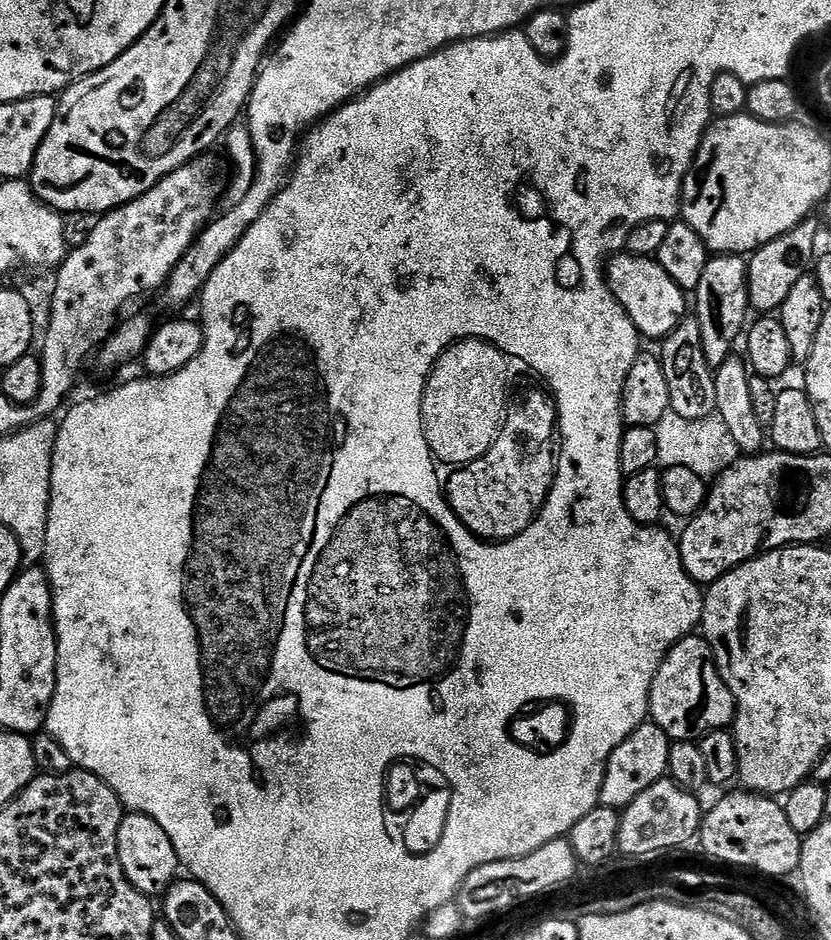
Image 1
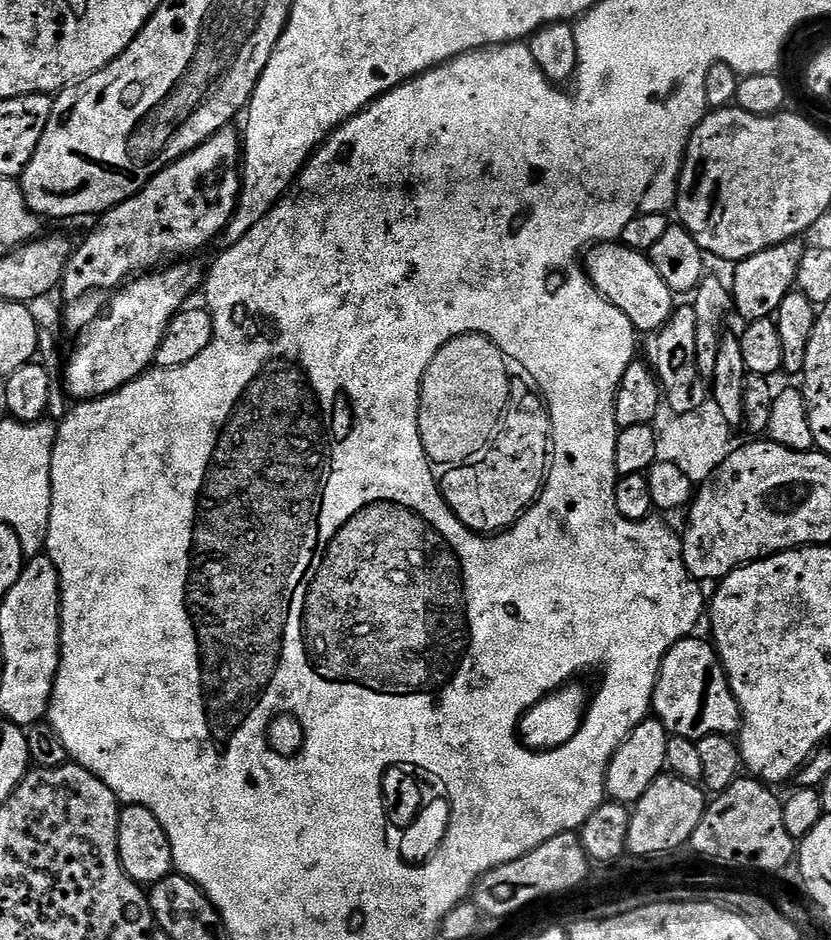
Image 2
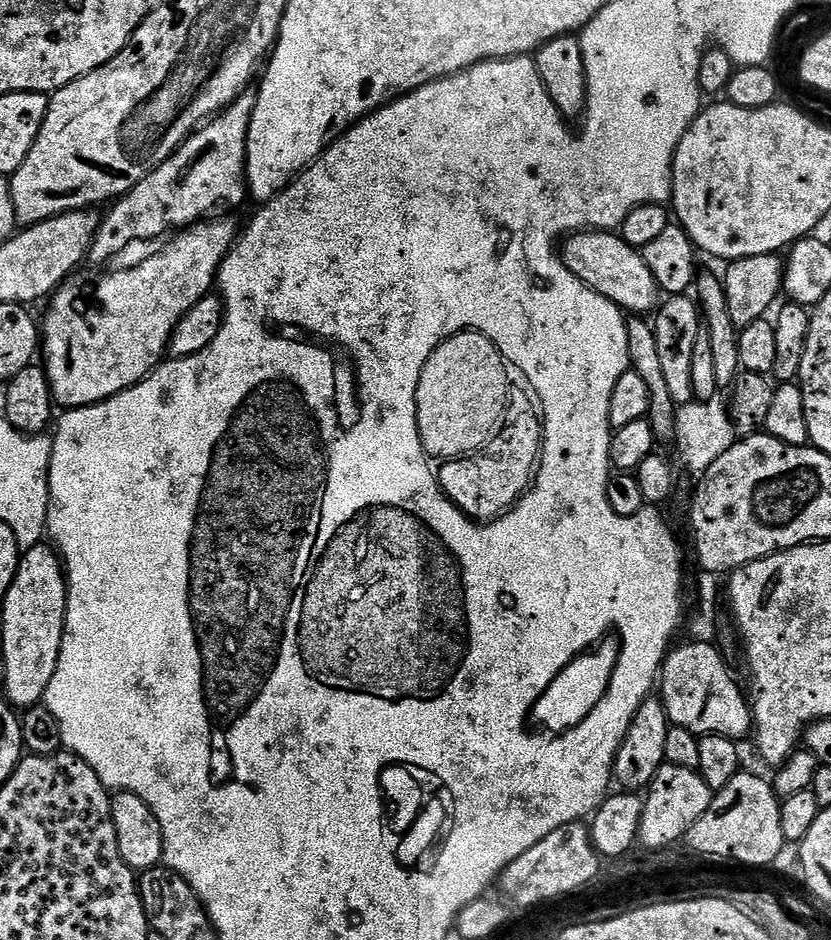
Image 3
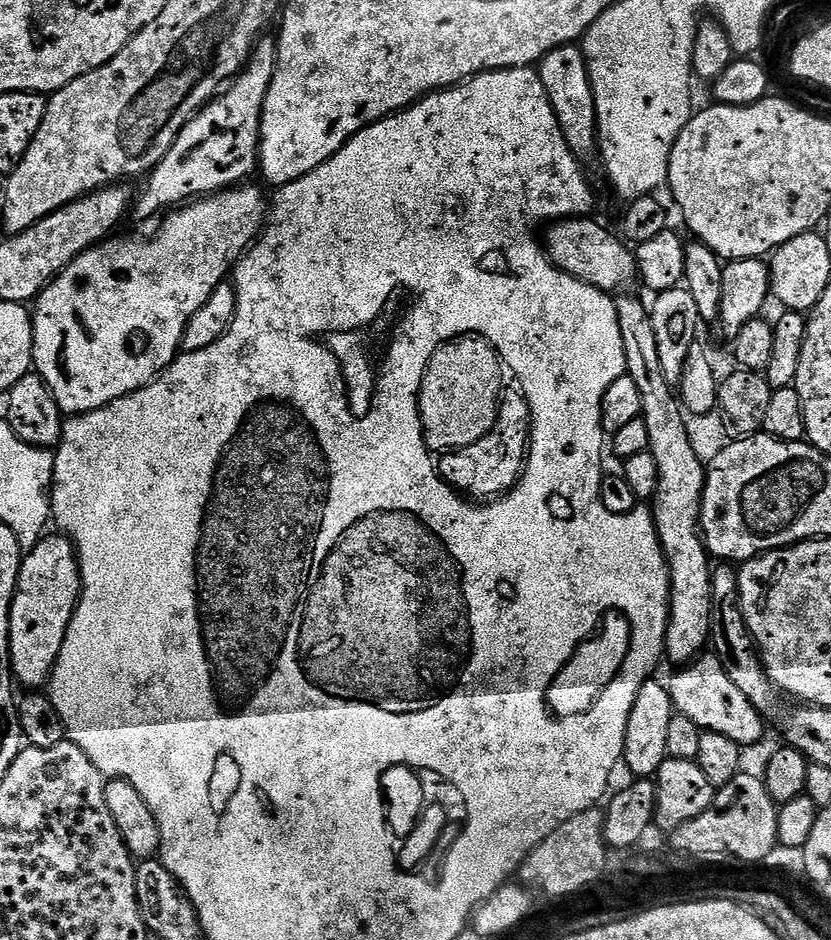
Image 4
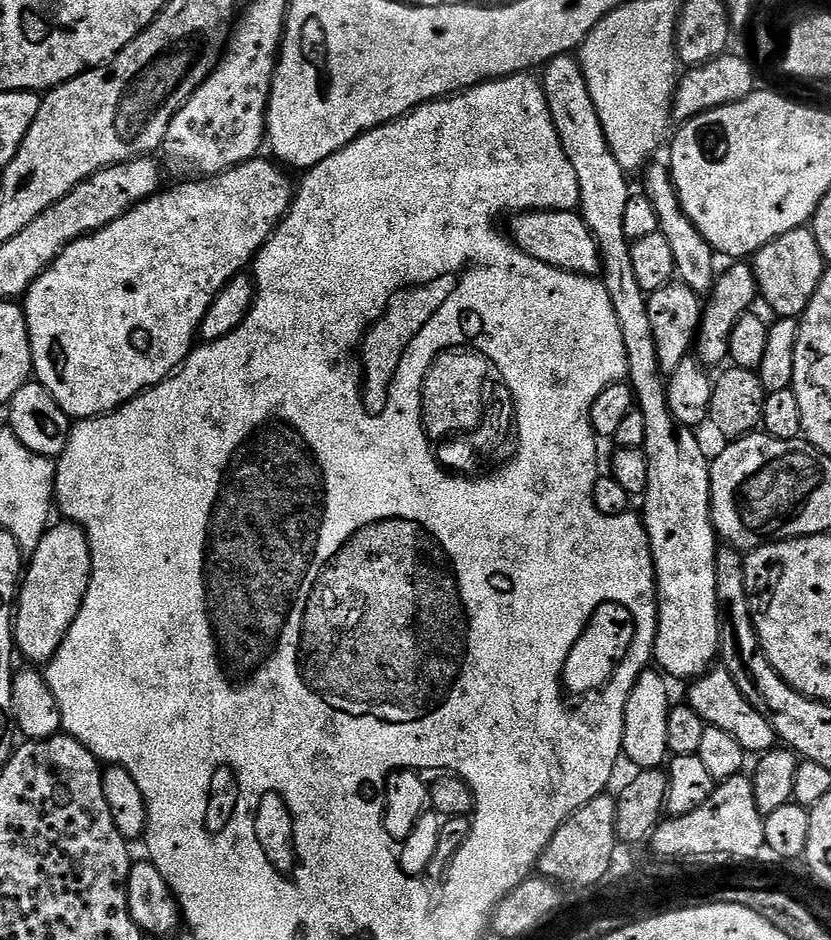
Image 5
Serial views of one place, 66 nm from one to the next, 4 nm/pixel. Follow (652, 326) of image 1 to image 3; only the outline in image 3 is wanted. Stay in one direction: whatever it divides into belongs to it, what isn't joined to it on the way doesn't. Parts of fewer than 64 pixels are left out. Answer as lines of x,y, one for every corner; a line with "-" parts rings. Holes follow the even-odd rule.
585,230
571,233
565,240
568,241
562,247
563,262
588,288
602,294
628,314
648,314
644,312
651,313
657,307
658,289
654,274
650,274
650,266
646,266
643,255
615,231

